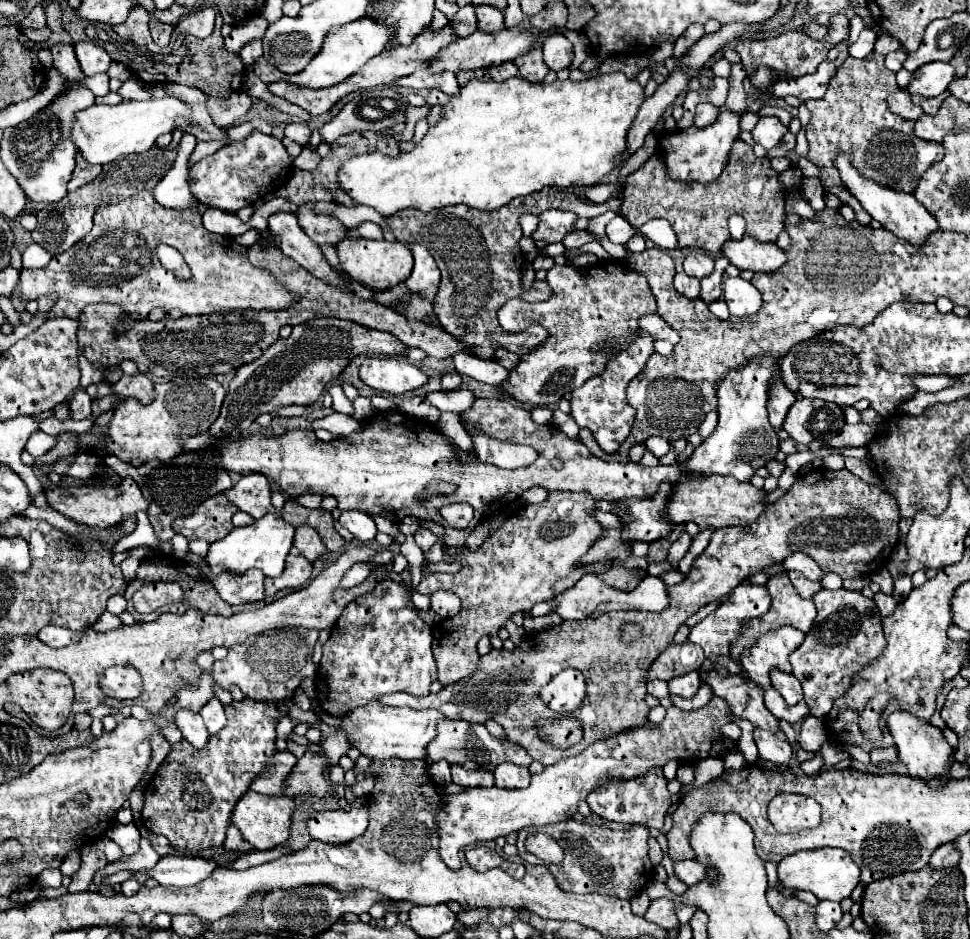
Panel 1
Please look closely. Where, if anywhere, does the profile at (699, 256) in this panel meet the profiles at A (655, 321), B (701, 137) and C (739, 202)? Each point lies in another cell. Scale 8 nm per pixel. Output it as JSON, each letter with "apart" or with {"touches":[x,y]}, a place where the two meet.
{"A":"apart","B":"apart","C":{"touches":[704,251]}}

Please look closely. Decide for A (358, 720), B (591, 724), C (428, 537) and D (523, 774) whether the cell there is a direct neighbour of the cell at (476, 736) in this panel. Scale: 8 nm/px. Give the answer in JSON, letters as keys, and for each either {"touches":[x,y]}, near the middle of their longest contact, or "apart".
{"A":{"touches":[434,738]},"B":{"touches":[521,746]},"C":"apart","D":{"touches":[512,763]}}

